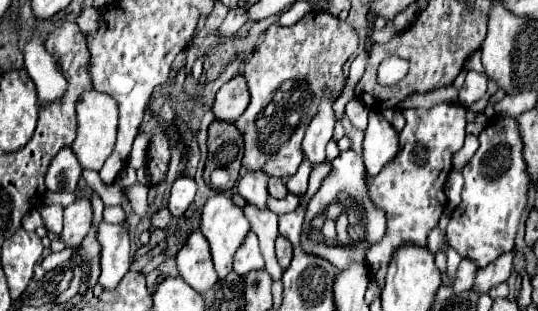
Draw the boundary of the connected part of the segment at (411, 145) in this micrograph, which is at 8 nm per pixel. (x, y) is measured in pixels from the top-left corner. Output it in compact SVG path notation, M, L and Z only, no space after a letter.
M437 104L431 110L409 108L403 110L407 120L405 128L399 132L399 154L379 172L377 176L367 176L367 190L373 206L381 208L387 218L385 236L367 248L367 266L371 268L371 278L383 288L387 274L387 264L395 248L403 244L415 244L427 248L427 234L439 224L439 218L447 206L447 196L443 192L445 180L453 168L451 158L463 146L465 140L465 110L455 104Z

